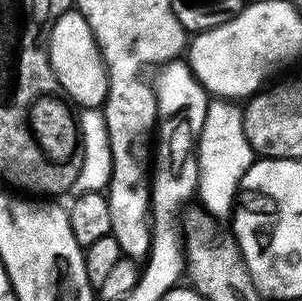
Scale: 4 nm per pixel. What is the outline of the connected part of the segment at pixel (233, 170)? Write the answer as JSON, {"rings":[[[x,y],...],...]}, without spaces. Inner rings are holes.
{"rings":[[[224,100],[211,101],[202,128],[196,136],[196,157],[201,164],[198,198],[204,201],[201,202],[203,209],[218,220],[224,220],[224,217],[227,219],[233,213],[232,201],[238,195],[240,178],[254,161],[254,151],[245,136],[243,119],[239,111],[231,106],[231,103]]]}

